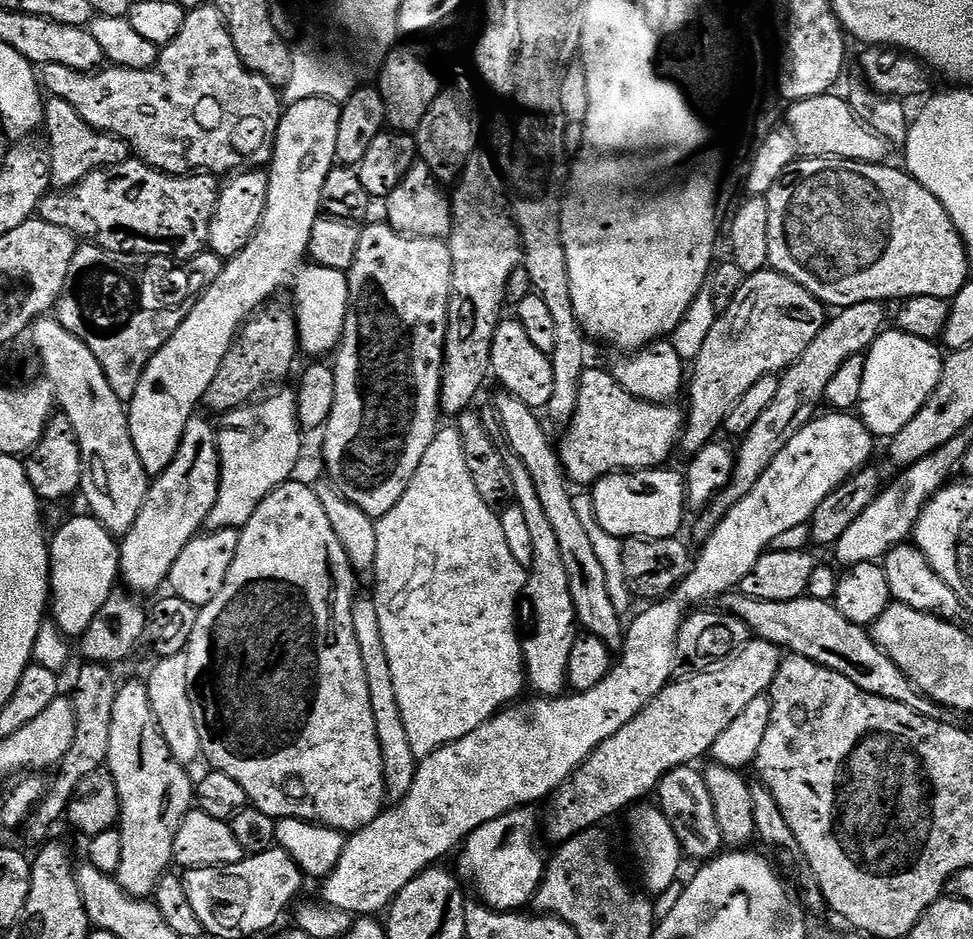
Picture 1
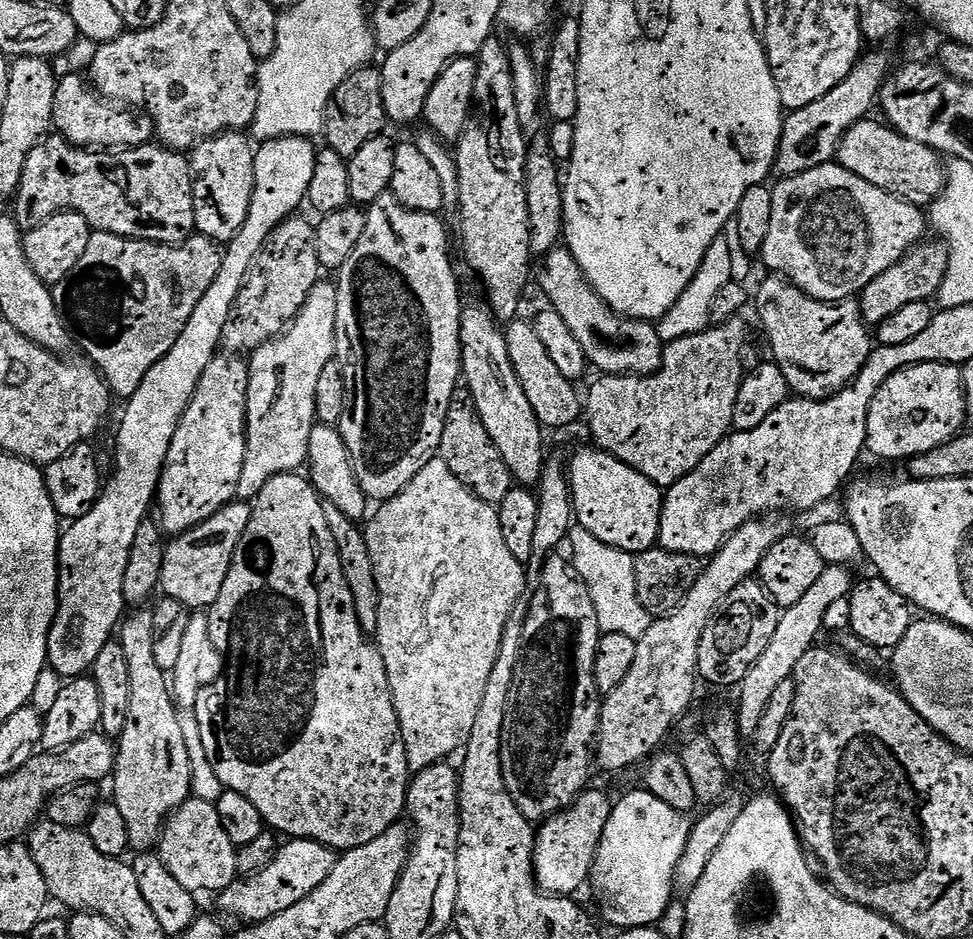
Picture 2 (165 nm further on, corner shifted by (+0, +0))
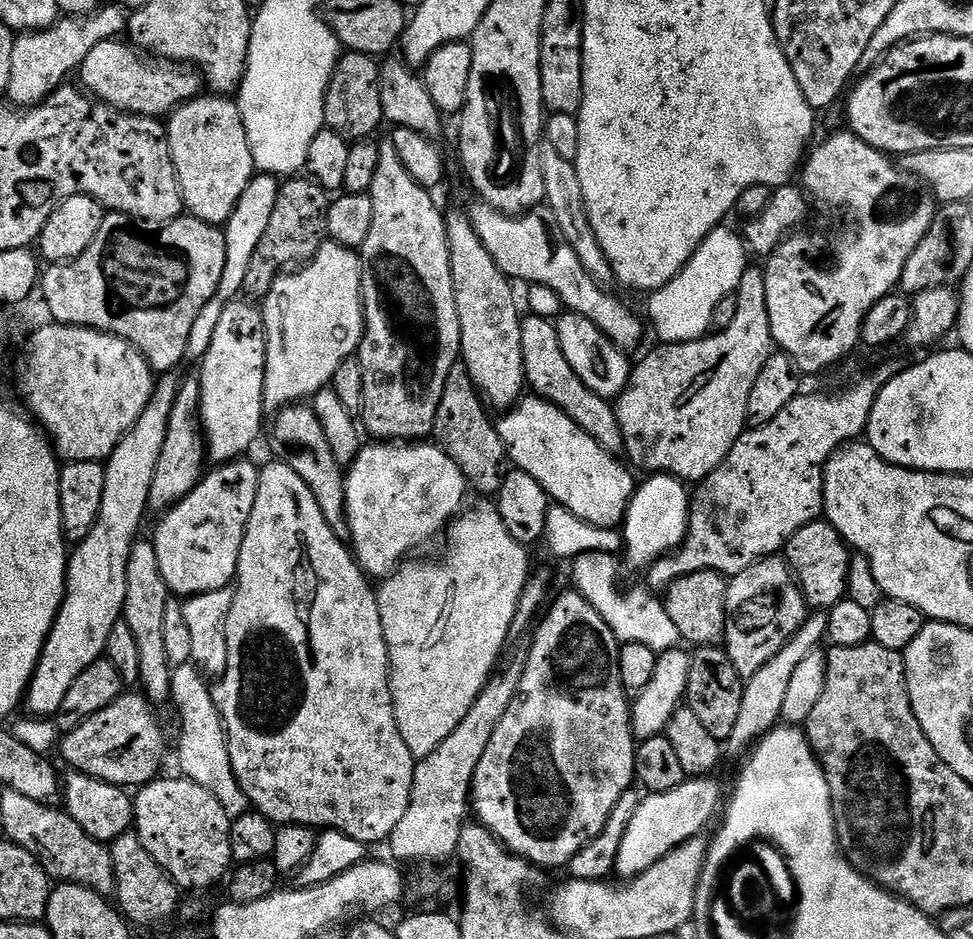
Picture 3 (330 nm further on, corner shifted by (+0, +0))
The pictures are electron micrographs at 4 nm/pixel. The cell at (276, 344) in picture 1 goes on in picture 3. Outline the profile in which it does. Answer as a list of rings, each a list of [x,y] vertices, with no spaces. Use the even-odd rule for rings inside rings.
[[[288,178],[281,183],[274,211],[270,214],[270,226],[266,226],[266,234],[262,234],[262,242],[258,242],[258,250],[254,250],[254,258],[250,258],[250,267],[246,269],[245,297],[267,296],[285,270],[303,266],[315,258],[316,251],[325,243],[328,234],[326,214],[329,203],[329,193],[311,178]]]

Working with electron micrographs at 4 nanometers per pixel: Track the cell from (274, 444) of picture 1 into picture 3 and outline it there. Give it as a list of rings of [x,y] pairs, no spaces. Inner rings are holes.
[[[325,242],[307,264],[281,274],[262,300],[266,326],[264,407],[268,410],[298,404],[329,387],[334,370],[357,355],[364,337],[364,307],[360,297],[360,257],[353,249]]]

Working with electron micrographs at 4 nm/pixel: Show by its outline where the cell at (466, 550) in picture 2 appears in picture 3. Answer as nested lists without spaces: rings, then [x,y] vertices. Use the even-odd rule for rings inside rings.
[[[495,507],[467,512],[447,529],[448,549],[444,560],[437,564],[419,564],[416,558],[409,559],[381,583],[384,585],[379,585],[376,594],[384,640],[388,643],[392,708],[396,711],[402,742],[406,742],[410,754],[417,758],[438,750],[454,726],[466,718],[470,706],[474,706],[505,651],[504,642],[512,633],[514,614],[530,575],[529,549],[510,538],[510,530],[502,526]]]

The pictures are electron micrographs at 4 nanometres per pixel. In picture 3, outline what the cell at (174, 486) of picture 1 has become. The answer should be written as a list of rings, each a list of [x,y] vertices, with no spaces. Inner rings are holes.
[[[244,298],[225,303],[222,318],[218,318],[218,327],[214,329],[214,339],[210,341],[210,350],[206,350],[204,359],[198,364],[200,426],[206,441],[207,459],[216,466],[248,454],[252,443],[259,436],[261,439],[266,424],[266,326],[263,311],[252,304],[255,303]]]

